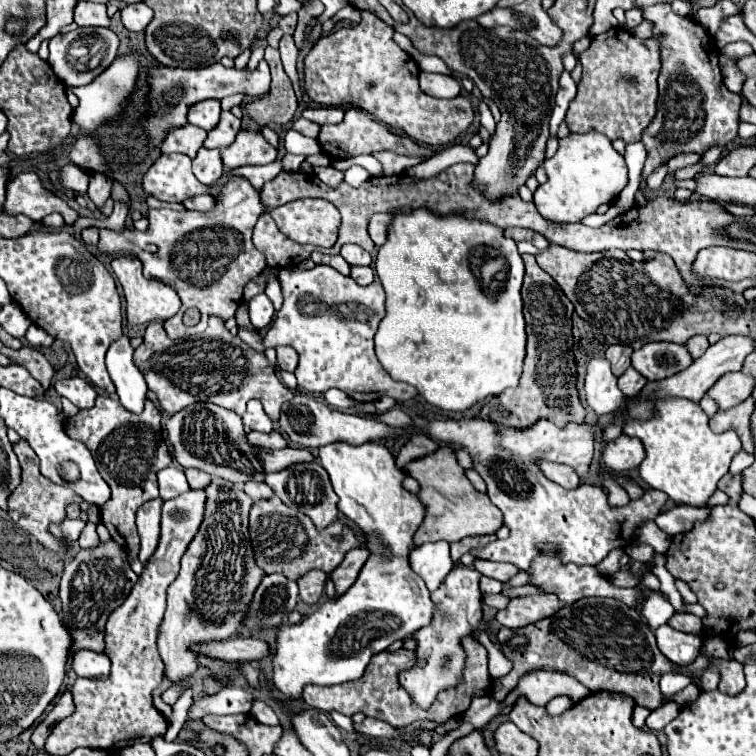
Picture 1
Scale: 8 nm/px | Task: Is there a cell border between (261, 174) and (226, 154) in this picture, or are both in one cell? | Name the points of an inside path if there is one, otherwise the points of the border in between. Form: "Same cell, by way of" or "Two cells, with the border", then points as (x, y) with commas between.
Two cells, with the border (232, 170), (244, 166), (257, 166), (273, 163), (273, 161), (276, 161), (280, 157)

